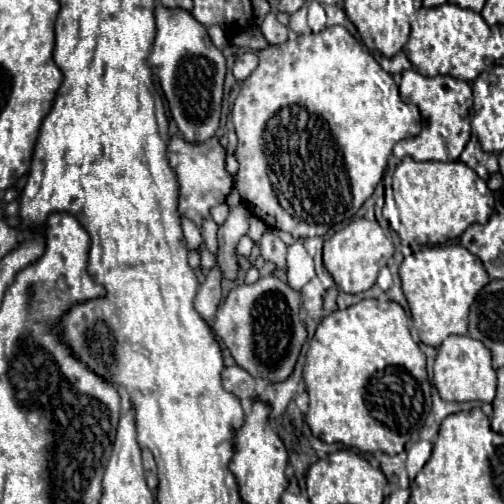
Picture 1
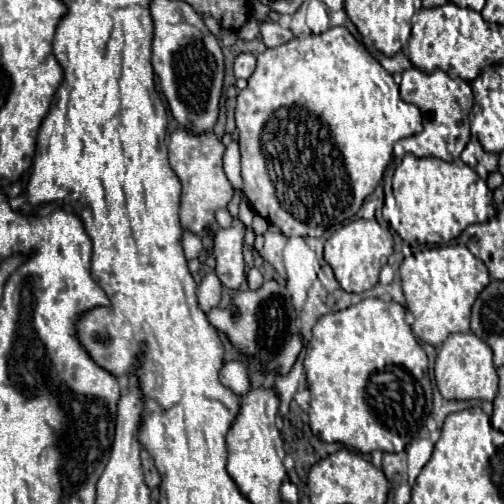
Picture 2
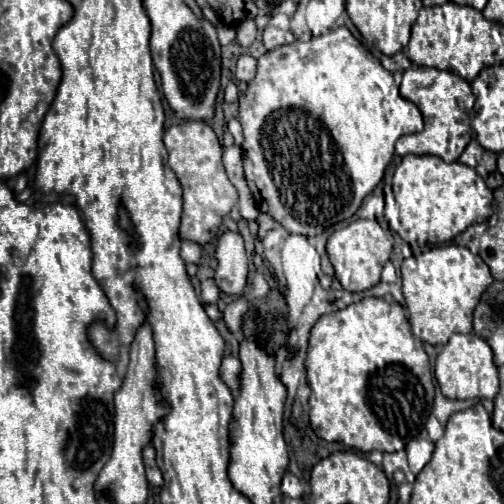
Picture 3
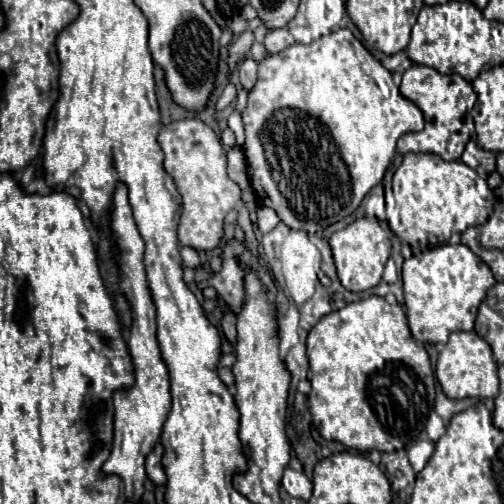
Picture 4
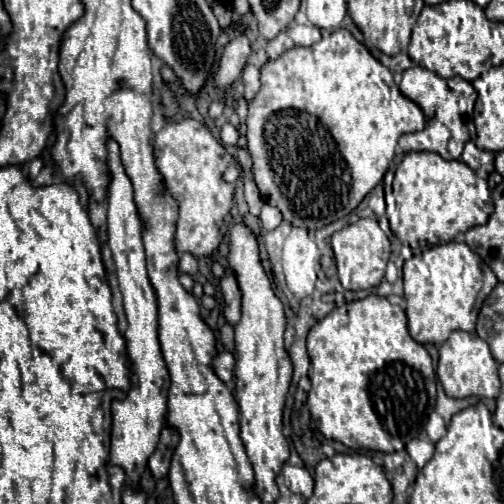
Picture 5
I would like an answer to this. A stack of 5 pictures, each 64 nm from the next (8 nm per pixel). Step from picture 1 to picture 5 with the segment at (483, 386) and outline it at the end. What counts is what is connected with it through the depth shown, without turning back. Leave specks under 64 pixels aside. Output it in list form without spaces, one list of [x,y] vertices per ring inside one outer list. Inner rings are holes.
[[[456,330],[440,348],[440,360],[436,368],[438,380],[444,386],[446,396],[452,398],[496,398],[500,394],[500,378],[498,378],[498,362],[494,360],[490,346],[476,332]]]

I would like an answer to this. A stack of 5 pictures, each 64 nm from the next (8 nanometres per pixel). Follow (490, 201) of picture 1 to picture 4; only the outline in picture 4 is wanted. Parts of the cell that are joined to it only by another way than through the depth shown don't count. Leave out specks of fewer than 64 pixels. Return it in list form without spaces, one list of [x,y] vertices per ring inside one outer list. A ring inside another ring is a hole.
[[[404,154],[393,175],[392,190],[395,203],[386,205],[387,221],[413,253],[446,244],[452,234],[462,234],[470,226],[485,223],[495,201],[493,190],[476,170],[464,162],[446,162],[436,154]]]

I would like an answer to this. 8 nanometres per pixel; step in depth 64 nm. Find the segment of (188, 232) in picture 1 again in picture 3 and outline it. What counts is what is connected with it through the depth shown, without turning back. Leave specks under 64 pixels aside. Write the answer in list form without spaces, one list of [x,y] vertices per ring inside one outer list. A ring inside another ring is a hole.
[[[182,240],[182,258],[186,264],[190,262],[198,262],[202,256],[202,246],[196,244],[196,242],[190,242],[190,240]]]

